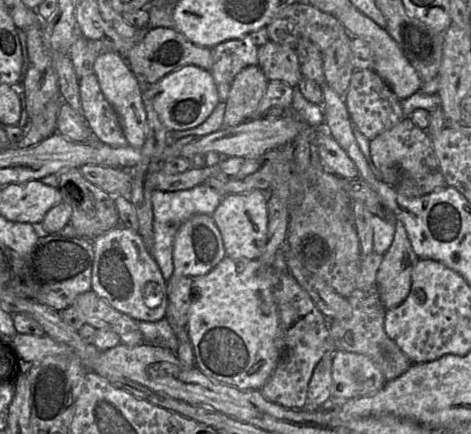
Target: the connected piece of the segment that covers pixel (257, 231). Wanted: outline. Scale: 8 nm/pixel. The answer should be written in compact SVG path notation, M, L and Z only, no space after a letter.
M254 189L223 196L212 217L221 233L226 256L253 260L263 254L268 230L267 192Z

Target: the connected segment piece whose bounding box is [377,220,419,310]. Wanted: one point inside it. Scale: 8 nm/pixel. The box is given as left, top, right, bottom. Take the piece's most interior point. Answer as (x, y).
(394, 278)

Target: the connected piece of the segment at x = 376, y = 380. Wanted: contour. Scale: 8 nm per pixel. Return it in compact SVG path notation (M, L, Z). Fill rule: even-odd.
M335 350L332 355L331 401L344 401L377 392L386 380L367 356Z

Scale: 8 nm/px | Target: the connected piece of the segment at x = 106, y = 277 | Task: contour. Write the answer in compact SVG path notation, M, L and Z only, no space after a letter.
M118 225L92 240L92 290L110 306L136 321L155 322L166 317L167 281L140 234Z

